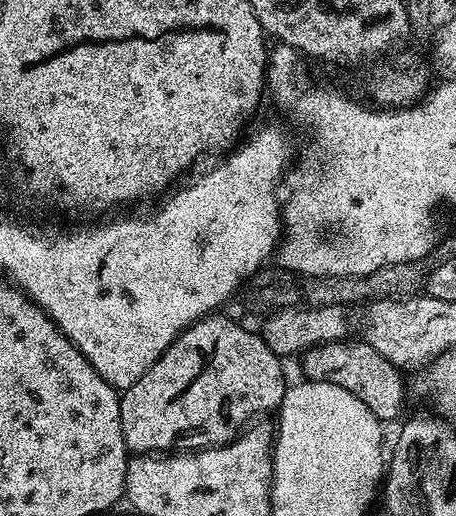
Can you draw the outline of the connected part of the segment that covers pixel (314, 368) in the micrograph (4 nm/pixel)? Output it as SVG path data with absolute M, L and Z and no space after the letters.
M364 340L358 342L338 341L320 344L309 349L300 359L302 375L309 380L329 381L342 386L354 394L382 422L395 419L405 402L405 384L402 371L387 362L385 358Z

